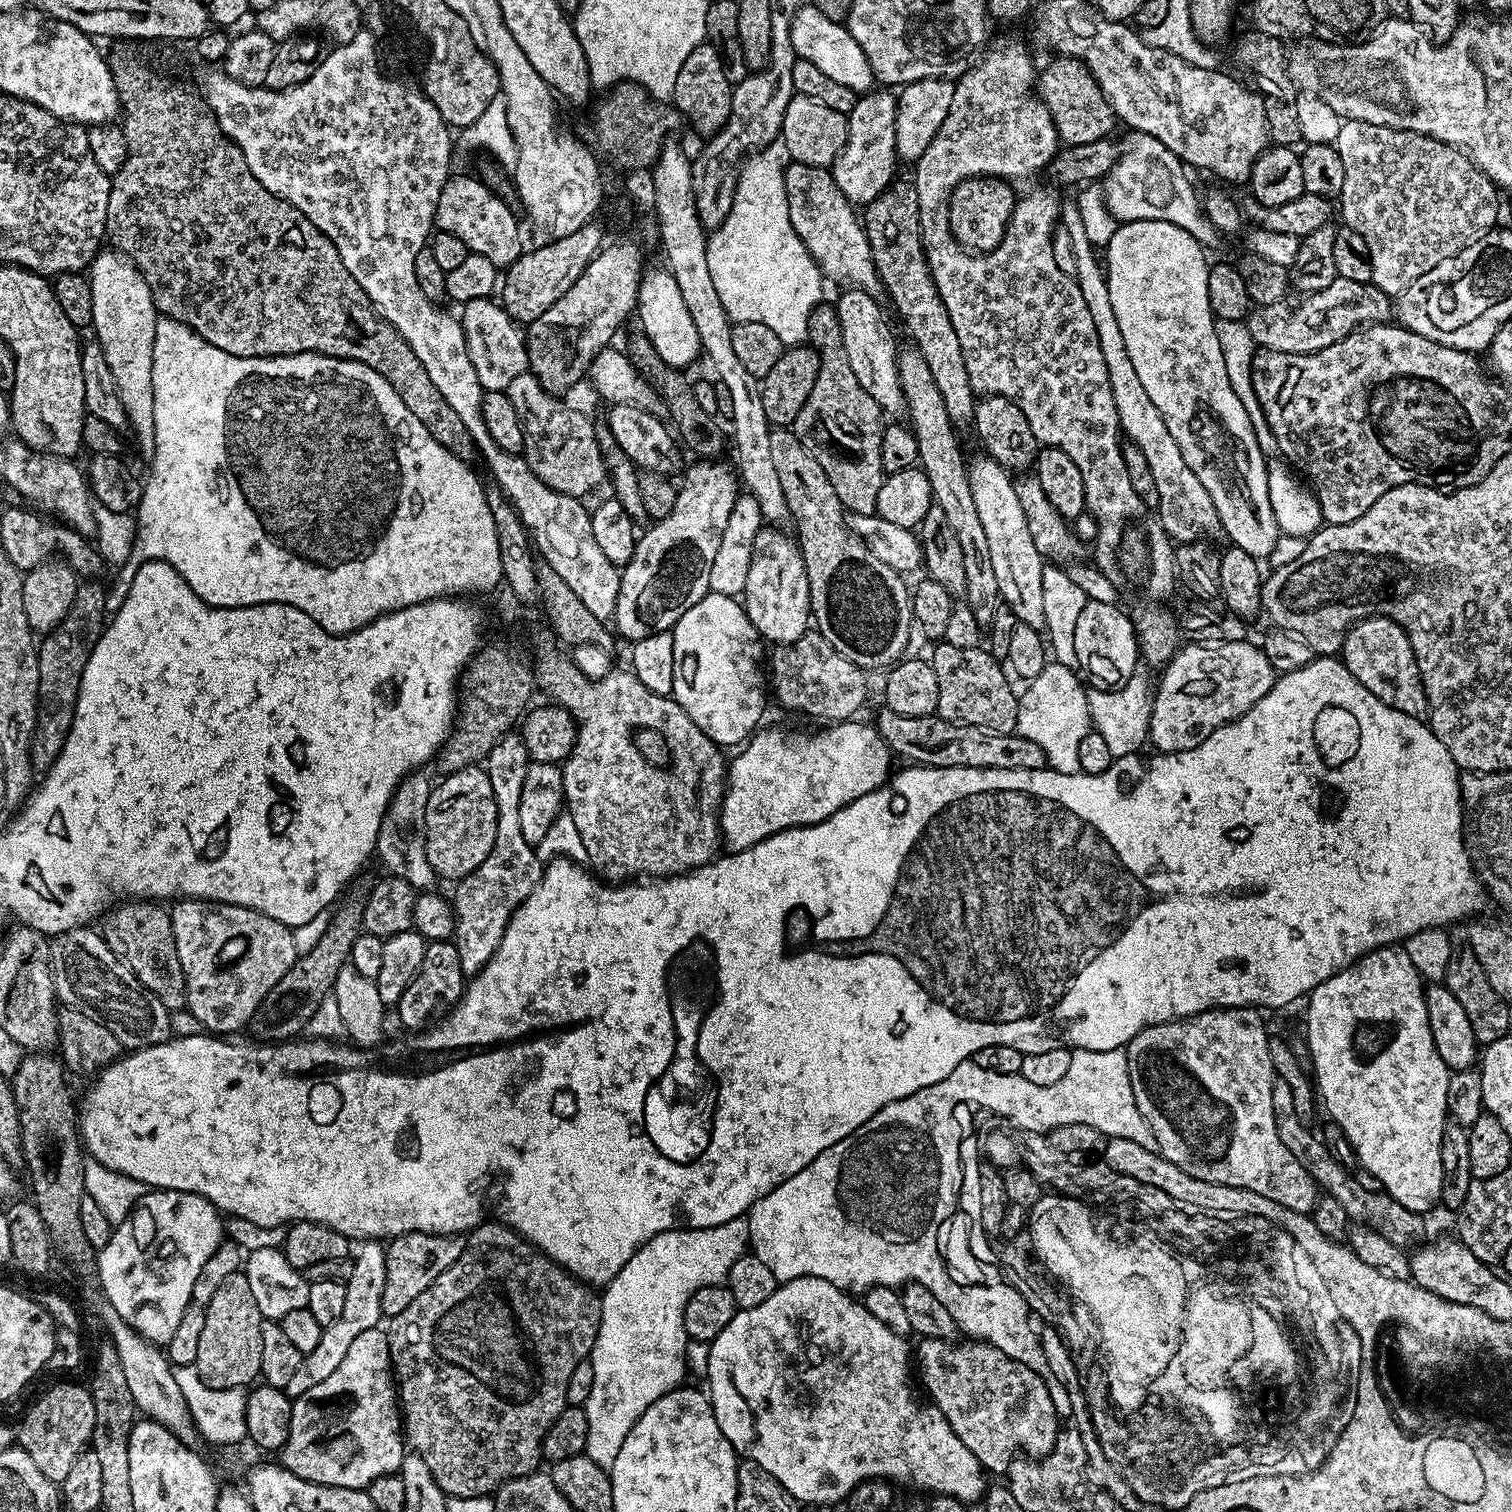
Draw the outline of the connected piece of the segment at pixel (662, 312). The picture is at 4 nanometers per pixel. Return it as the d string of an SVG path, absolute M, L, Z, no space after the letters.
M649 267L640 280L640 298L638 301L639 331L654 346L660 358L668 361L672 368L687 369L687 364L694 363L698 356L698 330L694 326L694 318L686 310L686 302L681 298L678 282L674 282L667 267Z

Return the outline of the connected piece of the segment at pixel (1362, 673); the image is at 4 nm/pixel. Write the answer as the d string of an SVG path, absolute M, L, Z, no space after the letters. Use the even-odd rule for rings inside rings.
M1371 616L1360 620L1344 636L1342 659L1350 674L1354 674L1356 681L1366 686L1366 690L1370 690L1374 698L1378 698L1394 710L1402 710L1402 714L1410 714L1417 718L1427 717L1426 690L1422 686L1410 638L1404 633L1402 626L1385 616Z

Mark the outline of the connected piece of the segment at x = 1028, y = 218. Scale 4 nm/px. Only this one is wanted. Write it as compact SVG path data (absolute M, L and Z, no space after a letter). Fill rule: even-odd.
M994 44L955 81L954 102L950 102L950 114L946 114L946 122L938 126L938 134L934 134L930 146L926 146L926 150L914 162L918 226L922 234L924 256L928 260L938 294L946 306L946 314L950 314L954 334L958 334L958 346L962 346L962 362L966 362L966 374L970 376L972 391L981 397L1004 396L1014 402L1018 410L1026 414L1026 422L1030 422L1030 430L1037 442L1050 448L1066 450L1078 470L1082 470L1082 482L1086 486L1084 507L1097 520L1095 568L1114 584L1124 600L1126 598L1133 604L1130 615L1132 625L1136 628L1136 642L1140 646L1143 663L1164 666L1176 655L1182 644L1177 617L1164 605L1171 598L1172 591L1178 588L1174 544L1164 533L1159 519L1144 505L1142 498L1138 498L1134 486L1130 486L1118 410L1115 408L1106 362L1103 361L1098 331L1095 330L1089 307L1075 279L1058 270L1054 262L1052 238L1060 219L1062 196L1055 192L1055 187L1032 188L1025 196L1021 195L1012 211L1006 234L998 247L989 252L966 249L952 236L950 198L952 191L963 180L975 176L1009 182L1028 180L1051 165L1062 144L1050 110L1034 91L1038 84L1038 64L1032 61L1031 54L1020 44Z

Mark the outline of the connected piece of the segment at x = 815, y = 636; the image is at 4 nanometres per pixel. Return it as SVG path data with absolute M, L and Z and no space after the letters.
M815 630L805 632L802 638L798 638L794 642L773 647L770 652L770 660L771 656L772 688L776 691L776 700L782 707L789 708L792 712L805 712L808 716L821 716L821 718L824 719L824 722L843 722L845 720L851 720L857 715L856 711L863 706L864 699L868 696L868 680L864 677L867 676L865 669L859 668L856 664L851 664L846 658L842 658L842 654L838 654L838 650L834 650L834 646L830 646L830 642L826 642L826 638L821 636L820 633Z

